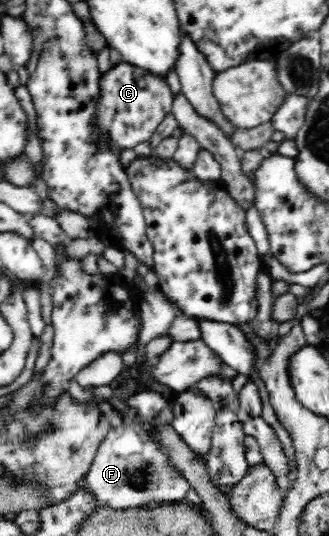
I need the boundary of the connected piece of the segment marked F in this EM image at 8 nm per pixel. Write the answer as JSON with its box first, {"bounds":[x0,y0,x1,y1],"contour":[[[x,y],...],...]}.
{"bounds":[80,422,190,510],"contour":[[[147,422],[125,423],[109,433],[108,437],[99,445],[97,453],[89,466],[88,472],[80,483],[82,489],[90,493],[99,507],[123,510],[141,508],[151,504],[184,502],[190,490],[187,480],[166,459],[166,453],[159,448],[157,442],[149,436]]]}

